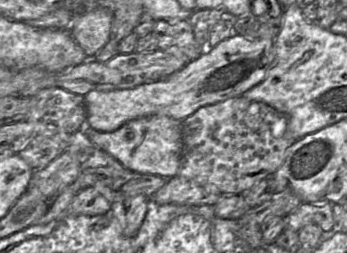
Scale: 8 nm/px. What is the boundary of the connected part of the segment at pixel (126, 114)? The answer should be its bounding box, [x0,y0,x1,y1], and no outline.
[84,34,274,133]

